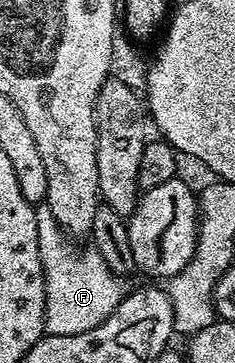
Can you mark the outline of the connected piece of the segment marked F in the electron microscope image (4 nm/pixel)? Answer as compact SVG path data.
M49 215L39 216L38 242L46 284L45 332L51 337L80 335L84 331L92 331L92 327L111 317L123 297L127 296L128 289L122 286L123 278L109 269L108 263L97 250L93 247L74 250L75 242L68 239L67 234Z

